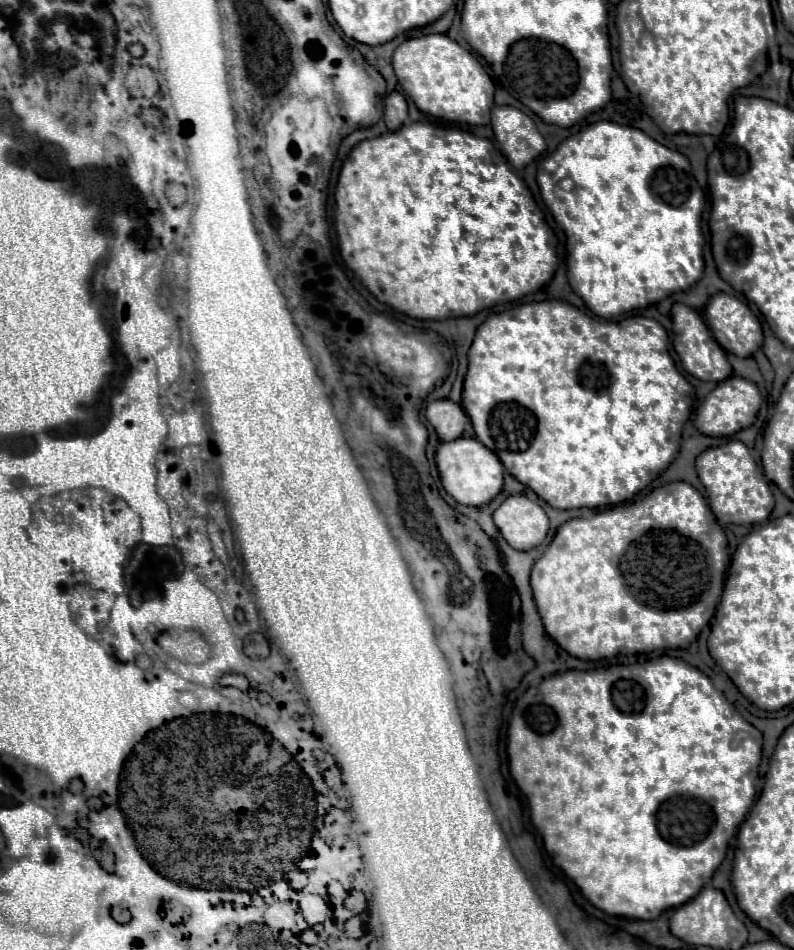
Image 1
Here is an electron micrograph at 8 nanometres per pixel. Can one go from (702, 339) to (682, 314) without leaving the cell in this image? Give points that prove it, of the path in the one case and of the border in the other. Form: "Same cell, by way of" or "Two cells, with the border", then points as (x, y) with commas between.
Same cell, by way of (696, 327)

